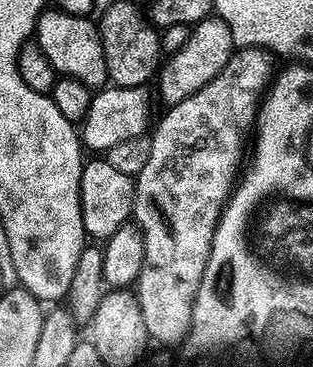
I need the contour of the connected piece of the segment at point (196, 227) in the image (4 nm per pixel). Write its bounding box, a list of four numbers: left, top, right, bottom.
[133,48,272,345]

